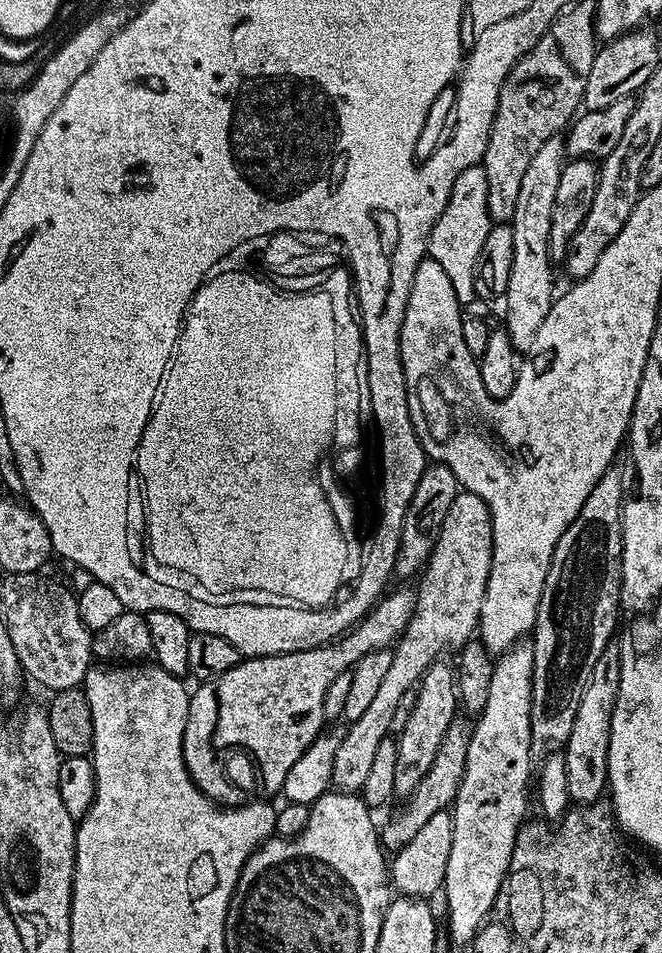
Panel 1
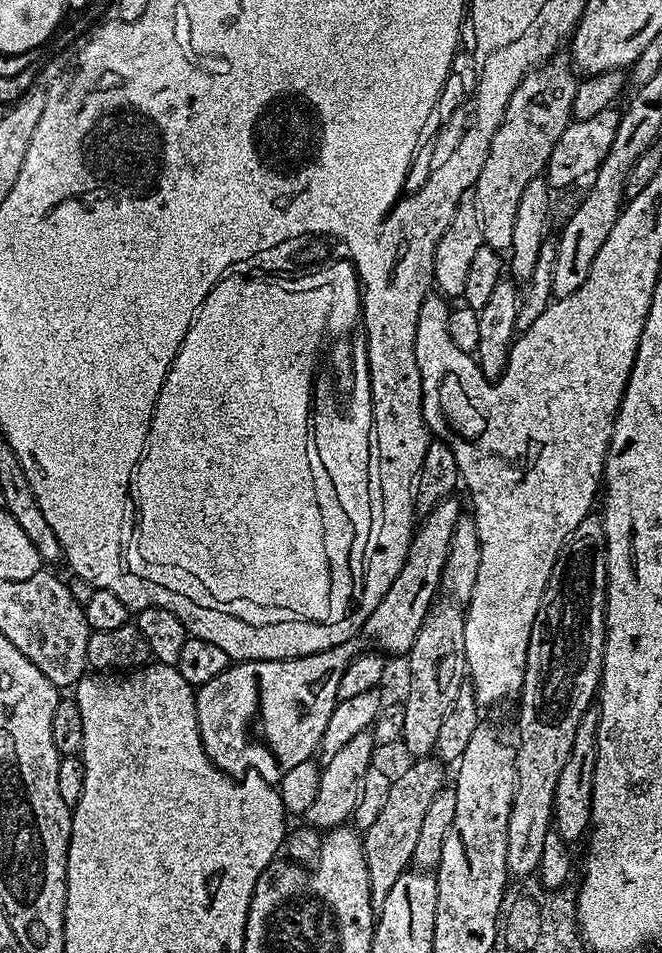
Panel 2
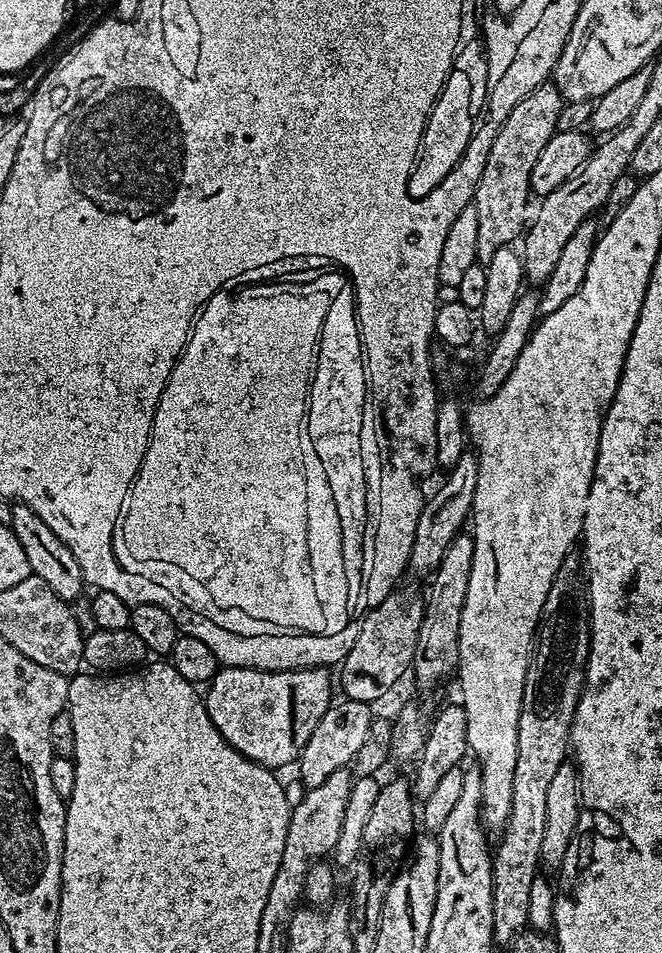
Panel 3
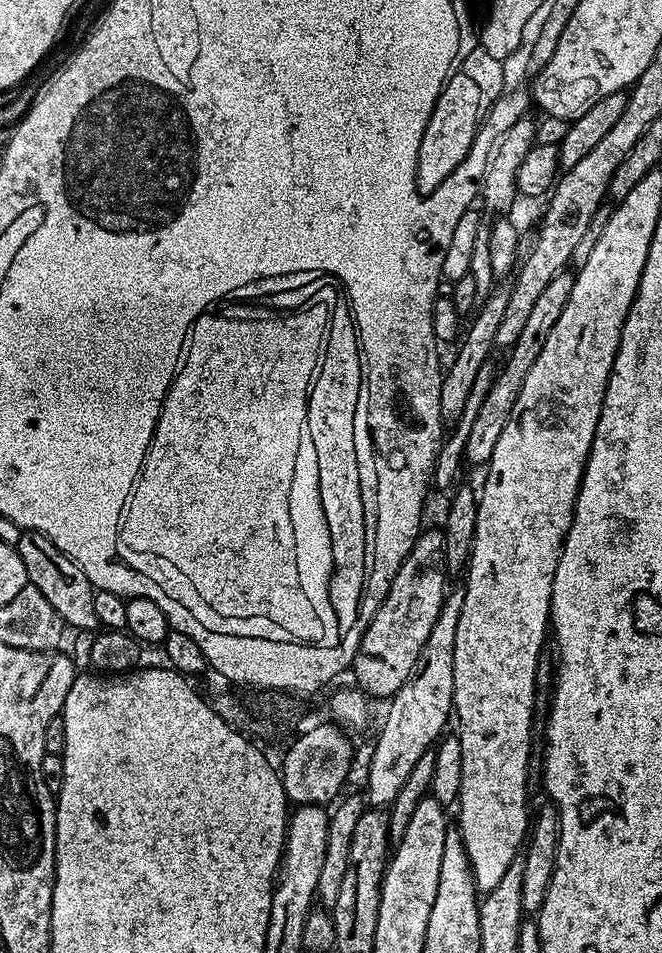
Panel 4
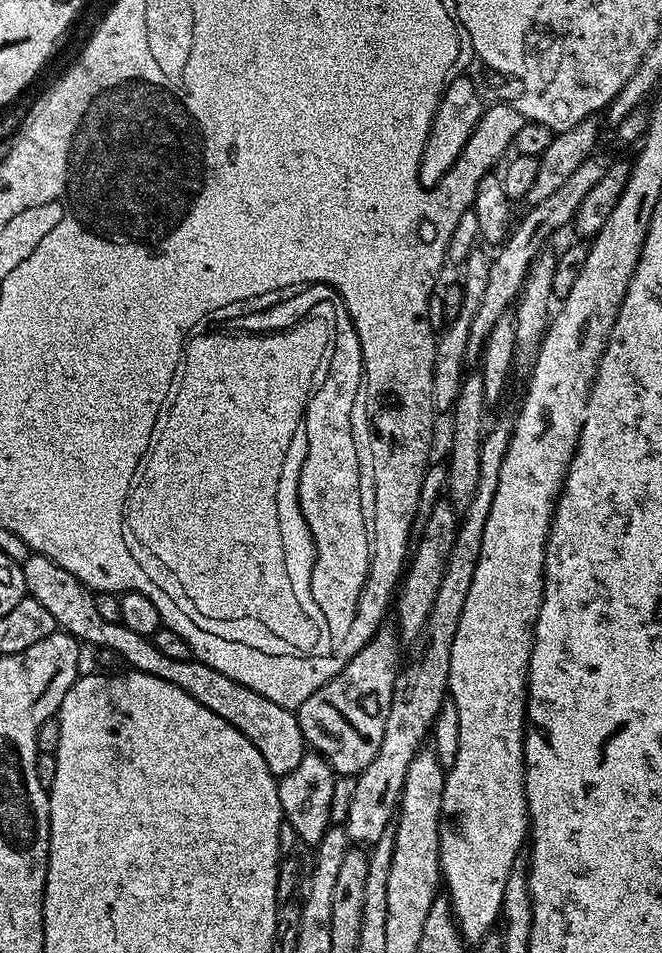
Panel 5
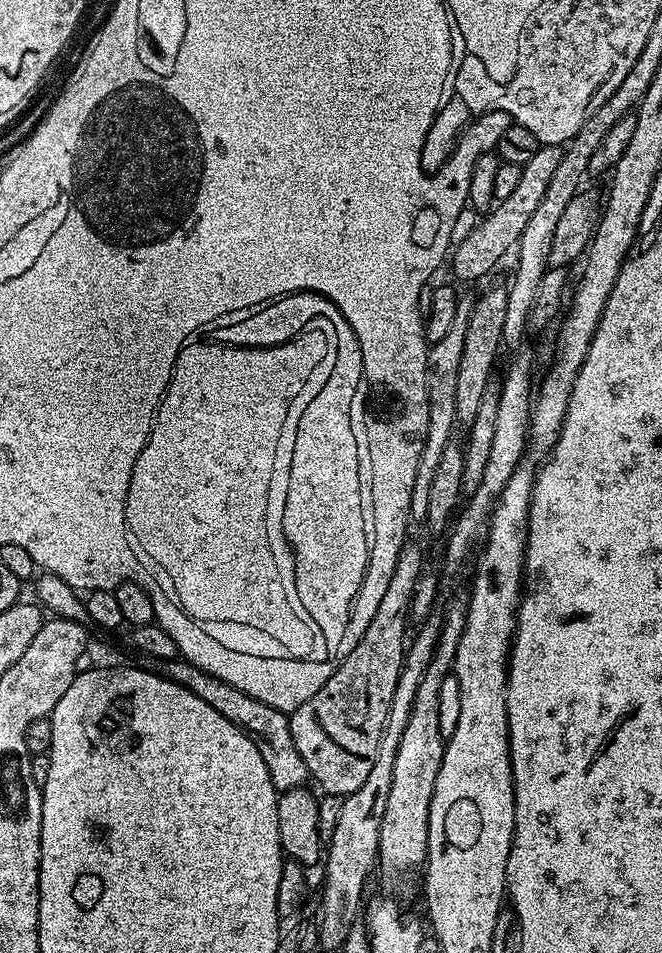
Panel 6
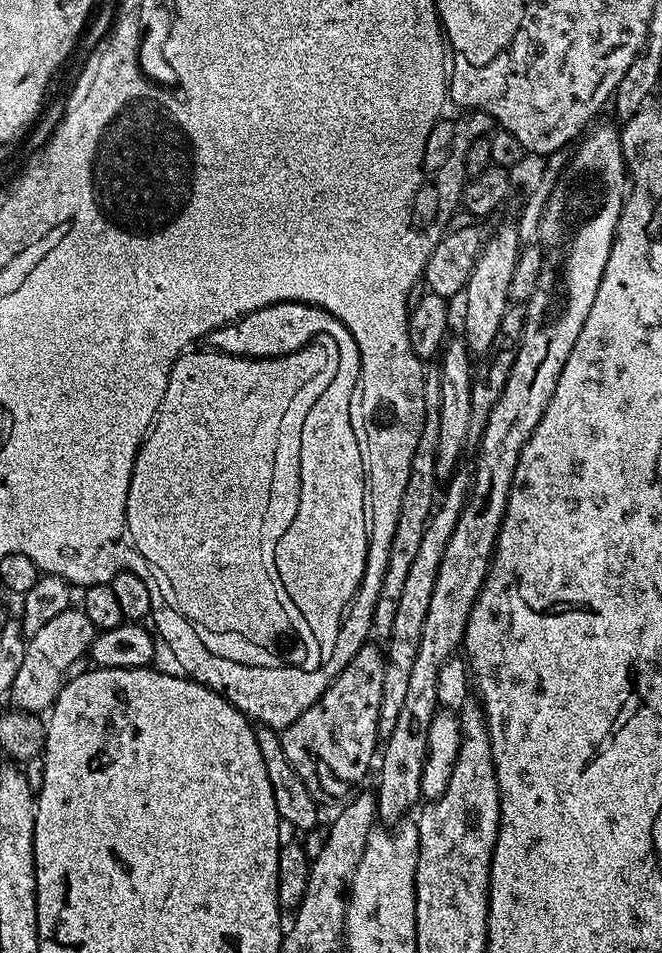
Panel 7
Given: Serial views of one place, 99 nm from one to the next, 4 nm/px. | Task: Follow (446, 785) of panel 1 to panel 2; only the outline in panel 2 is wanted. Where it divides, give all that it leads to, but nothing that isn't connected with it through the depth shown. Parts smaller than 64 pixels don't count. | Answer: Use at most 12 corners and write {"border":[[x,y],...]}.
{"border":[[412,762],[363,833],[373,905],[409,871],[445,765]]}

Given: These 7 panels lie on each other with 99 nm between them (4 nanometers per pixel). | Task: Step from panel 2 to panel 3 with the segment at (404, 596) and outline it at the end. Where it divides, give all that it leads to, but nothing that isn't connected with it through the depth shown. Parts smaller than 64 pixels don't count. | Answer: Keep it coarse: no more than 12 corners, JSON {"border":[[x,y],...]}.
{"border":[[475,451],[425,499],[408,568],[424,577],[469,523]]}

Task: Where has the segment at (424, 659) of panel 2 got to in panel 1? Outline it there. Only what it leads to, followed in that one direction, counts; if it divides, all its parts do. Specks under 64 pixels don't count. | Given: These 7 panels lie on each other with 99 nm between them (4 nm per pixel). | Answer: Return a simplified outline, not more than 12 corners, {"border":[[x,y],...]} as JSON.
{"border":[[451,663],[424,671],[398,734],[396,796],[426,778],[458,715]]}

